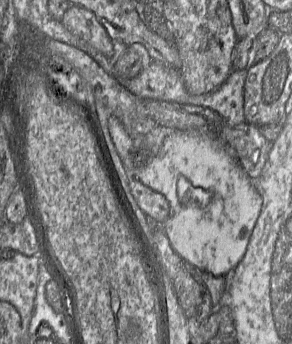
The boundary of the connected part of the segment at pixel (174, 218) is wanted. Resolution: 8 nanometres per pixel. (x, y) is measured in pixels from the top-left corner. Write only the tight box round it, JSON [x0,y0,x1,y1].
[108,115,263,276]

